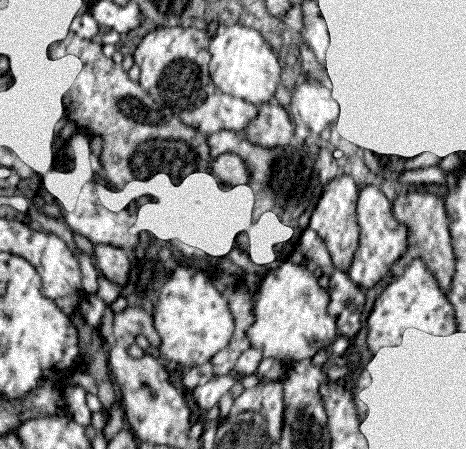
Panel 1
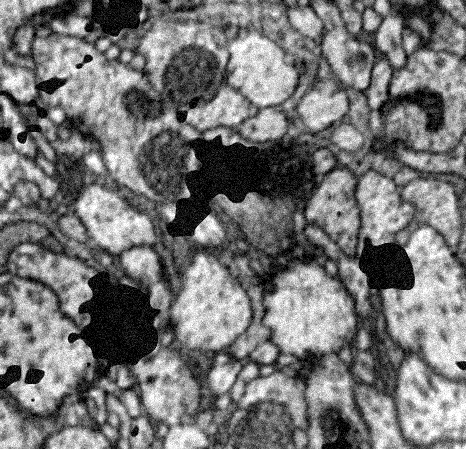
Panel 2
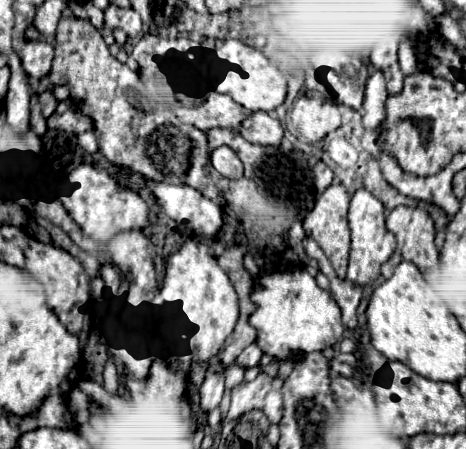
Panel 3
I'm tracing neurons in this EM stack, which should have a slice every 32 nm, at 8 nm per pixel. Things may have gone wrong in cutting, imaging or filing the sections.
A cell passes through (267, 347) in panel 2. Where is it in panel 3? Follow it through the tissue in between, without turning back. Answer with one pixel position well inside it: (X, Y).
(250, 357)

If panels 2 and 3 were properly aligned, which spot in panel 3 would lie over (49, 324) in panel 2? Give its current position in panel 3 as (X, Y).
(34, 318)

